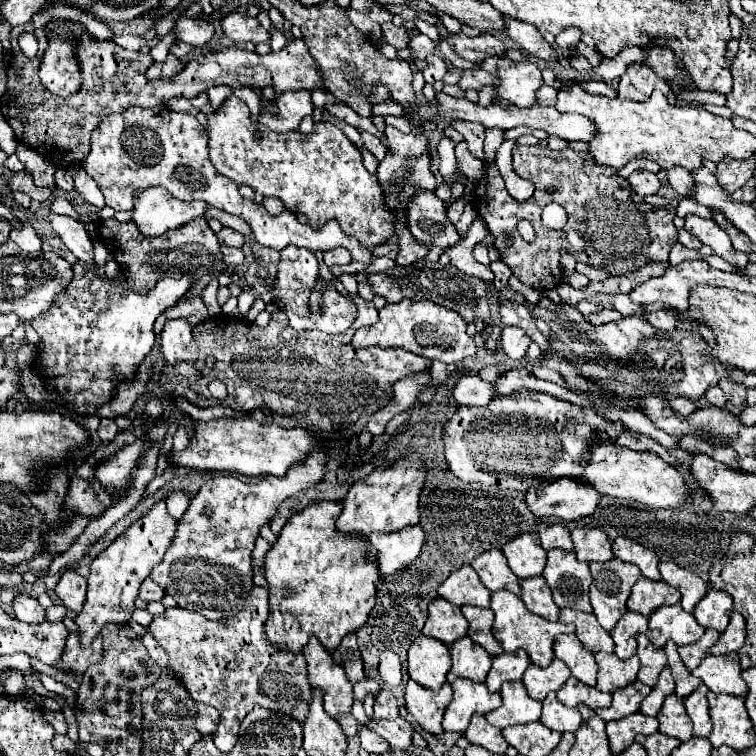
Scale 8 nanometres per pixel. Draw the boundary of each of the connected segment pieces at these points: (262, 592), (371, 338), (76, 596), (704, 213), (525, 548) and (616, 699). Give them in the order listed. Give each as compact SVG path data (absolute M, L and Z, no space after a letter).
M254 586L246 598L244 610L232 618L214 622L194 610L170 608L150 624L152 636L170 656L170 670L184 684L188 694L220 712L220 722L212 740L222 752L234 748L238 726L256 704L288 714L298 722L304 722L308 716L310 684L306 678L304 654L274 648L266 638L266 616L268 590Z
M402 300L396 304L386 304L380 310L380 320L374 326L356 330L352 344L356 348L368 348L368 346L380 346L380 348L404 348L412 354L430 358L430 360L442 360L442 362L460 362L468 356L476 354L474 340L466 334L466 322L456 312L442 308L428 300Z
M68 570L60 578L54 592L68 610L74 610L78 614L86 600L86 578L78 576L74 570Z
M683 198L676 208L676 216L684 218L688 214L697 215L706 219L713 219L711 209L692 199Z
M522 534L502 548L508 566L518 578L540 576L546 566L546 550L538 542L538 534Z
M632 682L630 686L626 688L620 688L612 694L612 706L610 708L602 708L602 710L596 710L596 714L602 718L602 720L622 720L634 712L640 710L640 704L642 700L650 694L650 688L644 686L642 682Z

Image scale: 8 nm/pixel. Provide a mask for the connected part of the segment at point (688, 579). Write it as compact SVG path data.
M660 562L658 570L660 570L664 582L668 582L676 590L680 590L680 594L682 594L680 604L686 612L692 612L694 606L698 604L698 600L702 600L708 592L708 584L698 574L684 570L684 568L676 566L674 562L670 562L670 564Z

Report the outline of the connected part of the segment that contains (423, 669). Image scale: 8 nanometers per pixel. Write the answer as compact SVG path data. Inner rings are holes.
M418 636L408 650L408 676L422 688L440 690L450 670L450 652L444 642Z

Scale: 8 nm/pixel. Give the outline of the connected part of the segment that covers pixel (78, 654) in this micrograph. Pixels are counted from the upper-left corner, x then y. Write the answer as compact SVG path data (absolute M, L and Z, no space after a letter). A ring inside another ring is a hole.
M72 632L66 640L62 664L70 666L74 676L80 676L90 664L94 664L100 658L100 652L102 652L102 636L100 634L98 634L98 638L94 638L94 642L90 646L82 646L80 634Z

